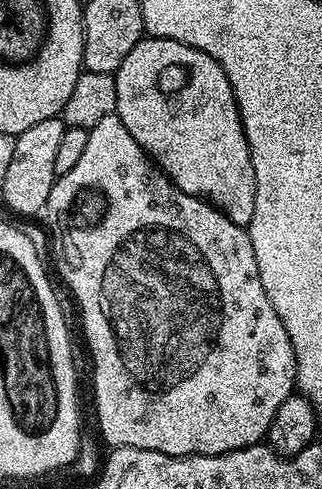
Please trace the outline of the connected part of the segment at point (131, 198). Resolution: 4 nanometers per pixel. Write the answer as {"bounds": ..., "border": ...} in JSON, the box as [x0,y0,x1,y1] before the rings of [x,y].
{"bounds":[45,114,297,456],"border":[[[115,114],[95,122],[95,126],[89,129],[83,155],[71,170],[67,170],[67,174],[57,177],[49,201],[45,203],[45,212],[53,212],[53,236],[57,239],[57,252],[61,255],[61,276],[69,283],[69,288],[81,307],[85,340],[93,355],[93,400],[97,403],[100,439],[105,439],[113,448],[155,450],[168,456],[214,456],[262,443],[268,437],[275,410],[279,410],[283,398],[294,395],[297,363],[291,338],[275,306],[271,306],[267,290],[263,290],[248,231],[242,225],[231,222],[231,218],[227,218],[212,204],[179,190],[179,186],[175,186],[149,159],[139,142],[131,138],[127,126],[123,126]]]}

